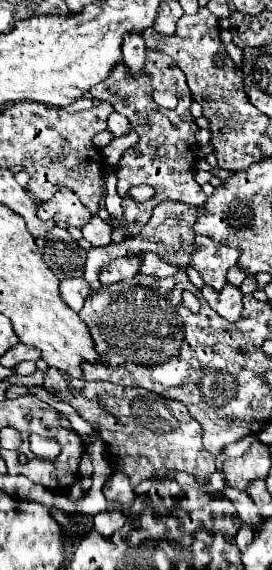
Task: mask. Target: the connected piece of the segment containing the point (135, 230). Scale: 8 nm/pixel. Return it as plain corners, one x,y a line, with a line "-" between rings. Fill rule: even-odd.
147,50
145,66
141,74
133,76
129,70
125,70
123,62
117,62
117,66
109,72
109,76
96,84
90,90
94,99
111,102
115,111
127,117
133,130
139,134
139,140
135,146
131,146
123,158
119,160
115,174
117,174
117,194
121,196
121,206
123,206
123,218
117,220
113,217
111,220
112,230
126,225
129,228
127,238
133,238
141,232
141,228
147,224
151,218
151,212
157,204
161,202
185,202
191,206
201,206
207,196
201,190
201,186
195,182
195,172
197,172
197,142
195,142
195,132
199,130
189,106
193,102
191,91
187,86
185,74
177,68
177,64
163,52
-
167,88
173,90
179,98
179,104
175,110
165,110
157,106
151,98
153,90
-
147,184
155,190
155,196
147,202
135,202
129,200
129,190
133,186

